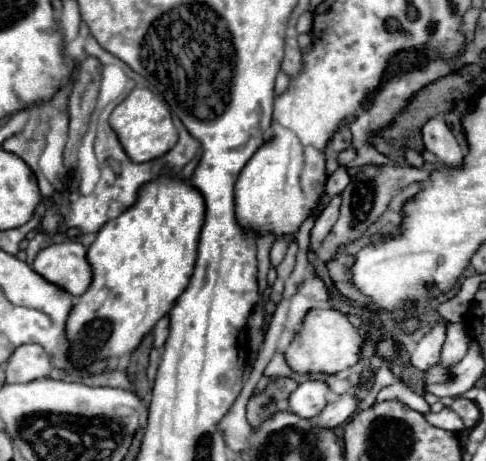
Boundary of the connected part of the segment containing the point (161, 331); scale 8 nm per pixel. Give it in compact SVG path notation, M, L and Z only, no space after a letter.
M168 316L158 320L158 324L154 326L152 334L154 334L154 348L162 348L166 338L168 338Z

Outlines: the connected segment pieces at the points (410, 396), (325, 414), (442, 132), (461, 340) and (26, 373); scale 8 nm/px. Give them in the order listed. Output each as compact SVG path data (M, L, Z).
M396 382L396 384L390 384L390 386L386 386L386 388L382 388L380 392L378 392L378 398L376 398L378 402L384 402L384 400L400 400L400 402L404 402L408 408L412 408L412 410L416 410L416 412L422 412L422 414L426 414L428 410L430 410L430 406L428 406L428 402L424 400L424 396L420 396L420 394L416 394L408 384L404 384L404 382Z
M344 394L338 402L328 404L318 414L318 428L336 428L342 422L346 422L358 408L358 398L354 394Z
M440 116L430 118L422 126L422 138L424 138L426 150L436 154L446 166L456 168L456 166L462 164L462 156L464 156L462 148L456 142L456 138L454 138L452 130L448 128L448 124Z
M450 324L448 332L446 332L446 342L442 346L440 364L446 368L458 364L468 350L468 342L470 342L470 336L468 336L466 328L462 324Z
M22 344L6 362L6 382L30 382L50 376L52 364L46 350L38 344Z

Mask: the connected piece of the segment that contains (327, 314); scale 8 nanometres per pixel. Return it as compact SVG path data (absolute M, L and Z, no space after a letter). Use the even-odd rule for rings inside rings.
M312 308L302 322L302 330L284 352L284 358L298 374L336 374L354 366L358 362L358 352L360 332L356 332L356 326L346 316L332 308Z

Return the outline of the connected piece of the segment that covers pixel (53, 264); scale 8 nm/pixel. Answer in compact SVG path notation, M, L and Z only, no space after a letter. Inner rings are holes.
M72 240L42 248L32 262L32 270L72 296L84 294L92 282L86 248Z

